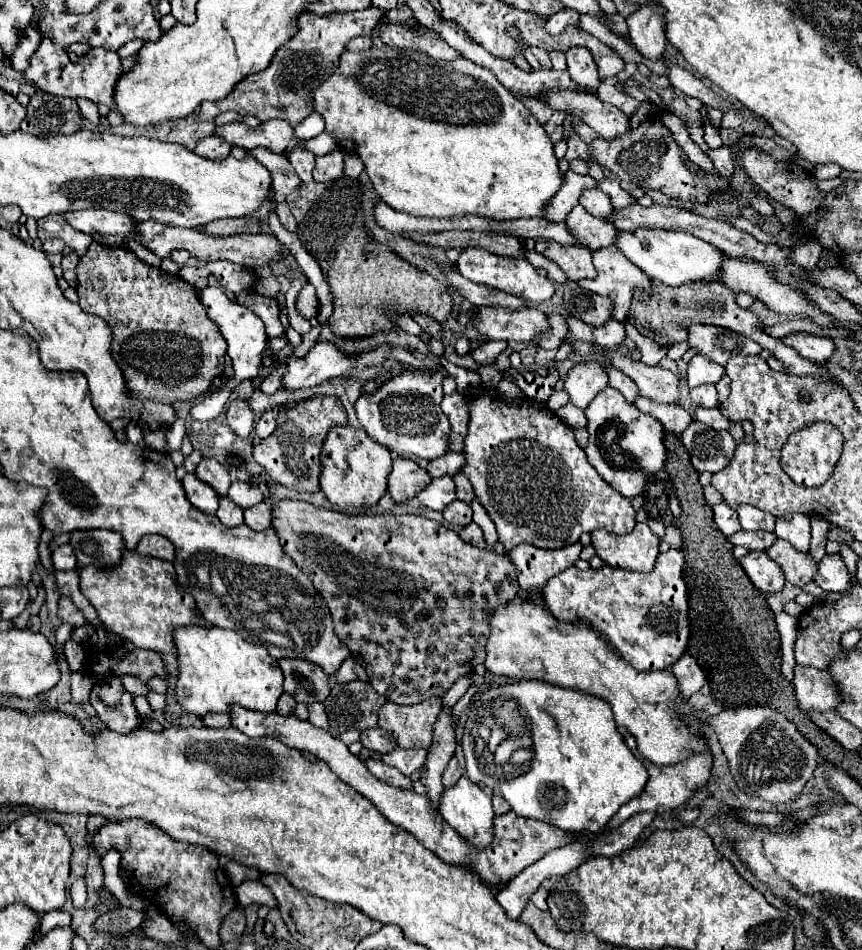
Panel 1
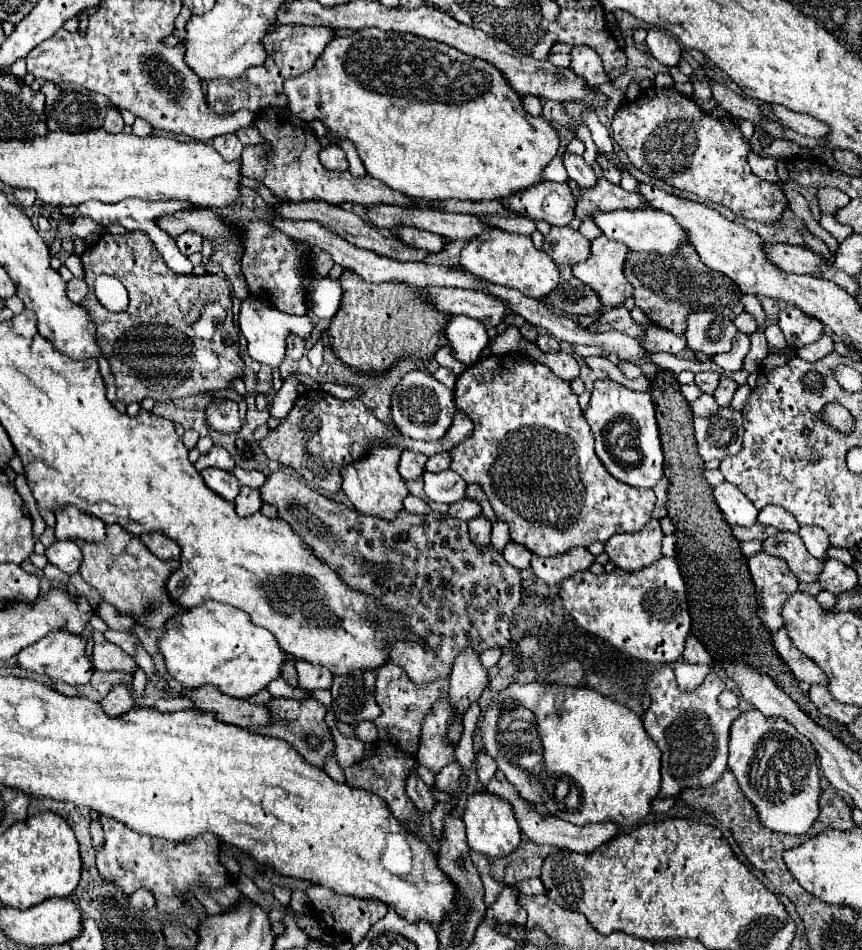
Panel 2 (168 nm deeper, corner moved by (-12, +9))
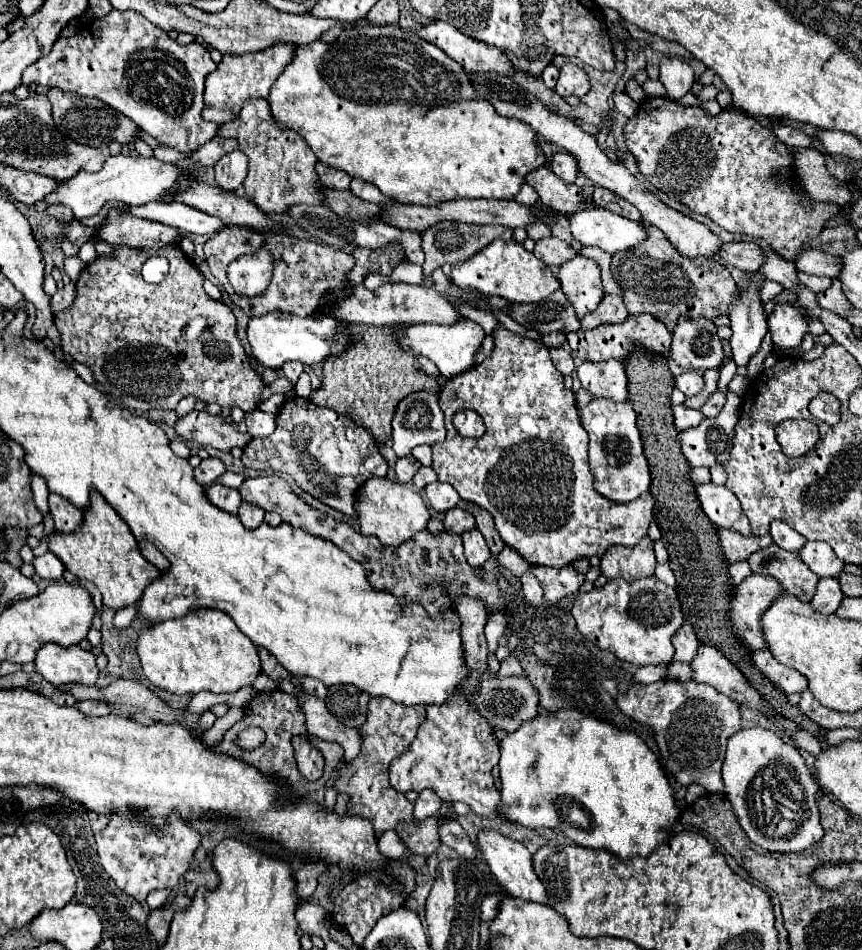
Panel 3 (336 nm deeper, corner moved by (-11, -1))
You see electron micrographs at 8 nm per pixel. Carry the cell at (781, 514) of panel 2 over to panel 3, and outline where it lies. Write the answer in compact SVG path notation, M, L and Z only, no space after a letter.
M779 521L771 523L771 537L773 537L775 545L783 547L785 551L793 551L793 553L797 553L807 543L807 539L803 535L799 535L795 529L791 529L789 525L779 523Z

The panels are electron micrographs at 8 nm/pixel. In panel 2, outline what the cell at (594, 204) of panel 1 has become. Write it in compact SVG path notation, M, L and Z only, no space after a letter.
M566 155L564 157L564 167L568 171L568 177L574 179L584 189L592 189L596 185L596 181L598 181L594 169L578 155Z

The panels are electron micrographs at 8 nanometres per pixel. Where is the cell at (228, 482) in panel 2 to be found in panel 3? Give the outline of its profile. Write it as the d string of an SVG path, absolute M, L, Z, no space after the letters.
M209 485L207 487L207 499L219 507L221 511L227 511L231 515L237 515L237 509L241 505L241 495L237 489L231 489L231 487L225 487L225 485Z

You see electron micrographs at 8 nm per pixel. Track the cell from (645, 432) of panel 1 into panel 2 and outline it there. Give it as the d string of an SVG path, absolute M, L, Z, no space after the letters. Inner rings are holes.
M604 377L594 383L590 407L584 413L594 439L596 439L596 455L604 463L604 467L614 475L618 481L632 485L632 487L654 487L664 475L664 453L660 441L660 429L656 423L656 409L652 403L650 393L636 393L630 391L616 381ZM628 433L632 439L632 453L630 457L622 457L626 453L618 451L618 437Z

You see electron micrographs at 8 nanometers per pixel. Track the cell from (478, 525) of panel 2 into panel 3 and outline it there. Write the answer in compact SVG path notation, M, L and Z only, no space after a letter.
M471 529L467 533L461 535L463 539L463 551L465 551L465 559L467 563L471 563L473 567L481 567L487 559L491 559L491 551L487 551L485 539L477 529Z

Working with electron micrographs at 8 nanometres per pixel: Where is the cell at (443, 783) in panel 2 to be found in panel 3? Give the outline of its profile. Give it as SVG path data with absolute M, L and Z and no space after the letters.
M421 791L419 797L417 797L417 801L415 801L415 813L413 813L413 817L417 821L423 821L423 819L435 815L435 811L441 807L441 803L443 801L433 791Z

